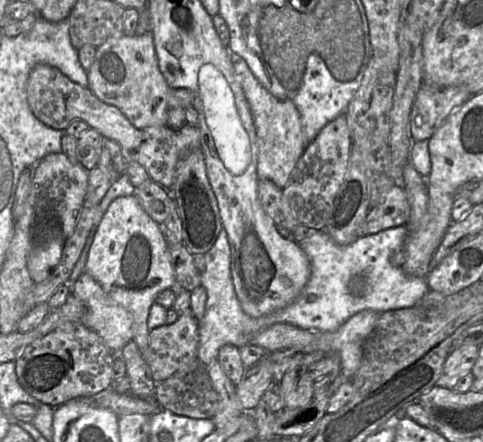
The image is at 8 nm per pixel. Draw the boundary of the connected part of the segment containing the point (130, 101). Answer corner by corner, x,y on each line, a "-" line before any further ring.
151,30
132,36
122,34
97,47
87,80
88,88
98,99
117,107
138,129
167,125
169,109
194,105
192,91
171,88
161,74

